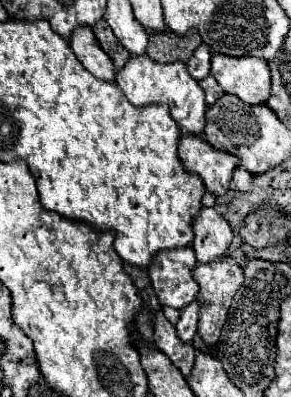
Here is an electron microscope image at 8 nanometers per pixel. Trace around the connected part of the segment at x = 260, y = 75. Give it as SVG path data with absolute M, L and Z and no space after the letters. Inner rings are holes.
M212 52L212 70L220 88L246 104L264 104L270 98L270 70L262 58L234 58Z

